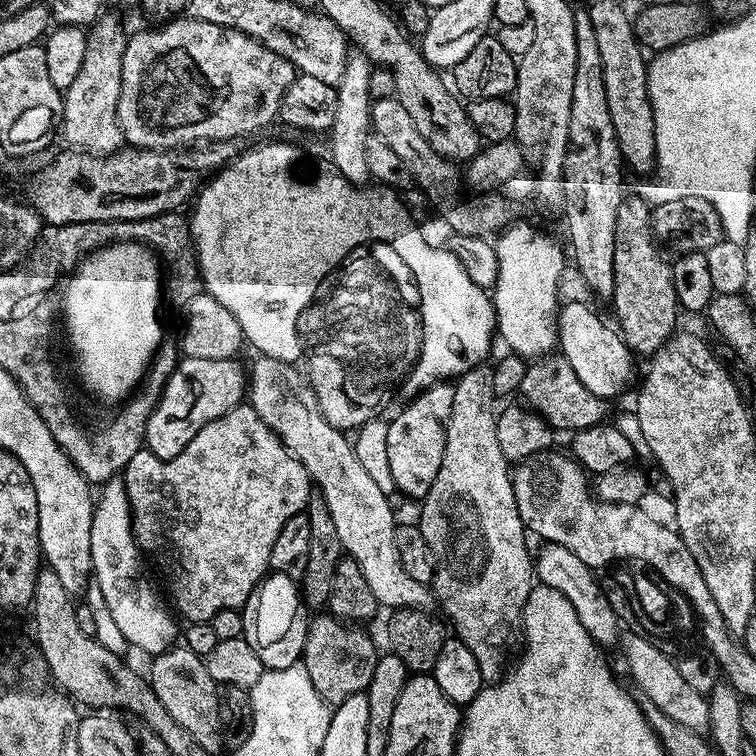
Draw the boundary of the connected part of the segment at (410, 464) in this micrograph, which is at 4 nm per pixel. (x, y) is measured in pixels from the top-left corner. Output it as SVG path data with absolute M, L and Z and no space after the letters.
M433 386L423 389L411 402L391 418L386 434L386 458L392 475L393 489L404 496L422 498L434 486L438 470L442 466L442 454L446 450L448 415L452 409L454 394L448 386Z

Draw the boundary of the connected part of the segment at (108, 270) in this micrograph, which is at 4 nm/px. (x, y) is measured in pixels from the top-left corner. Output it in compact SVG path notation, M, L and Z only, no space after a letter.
M118 242L89 255L67 277L62 304L62 324L68 331L68 344L76 355L76 372L80 380L100 400L119 405L127 401L140 387L148 374L148 366L162 343L160 320L156 311L162 304L162 270L156 266L157 259L135 242Z

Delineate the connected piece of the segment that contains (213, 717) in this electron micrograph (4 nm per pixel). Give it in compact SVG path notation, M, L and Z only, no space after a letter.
M173 646L167 652L155 657L152 663L152 680L150 687L166 706L166 714L202 746L210 754L216 754L222 748L222 729L220 727L220 692L218 686L210 678L208 665L198 655L183 646Z

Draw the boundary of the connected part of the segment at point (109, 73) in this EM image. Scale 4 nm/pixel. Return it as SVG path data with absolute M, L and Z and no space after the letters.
M104 18L99 19L87 33L87 52L83 58L82 68L70 86L64 90L62 96L60 134L63 134L67 142L65 145L73 151L92 156L92 148L112 148L115 153L123 149L125 138L117 118L117 106L118 96L121 93L122 54L125 53L127 37L127 31L124 32L116 21L104 21Z

